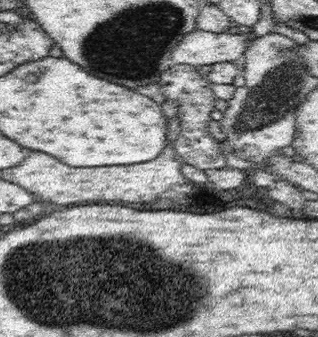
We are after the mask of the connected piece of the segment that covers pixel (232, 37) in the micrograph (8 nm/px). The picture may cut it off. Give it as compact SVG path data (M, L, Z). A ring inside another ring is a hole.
M200 29L182 37L173 48L172 63L189 64L197 67L220 62L234 62L250 46L251 32L248 34L216 33Z

